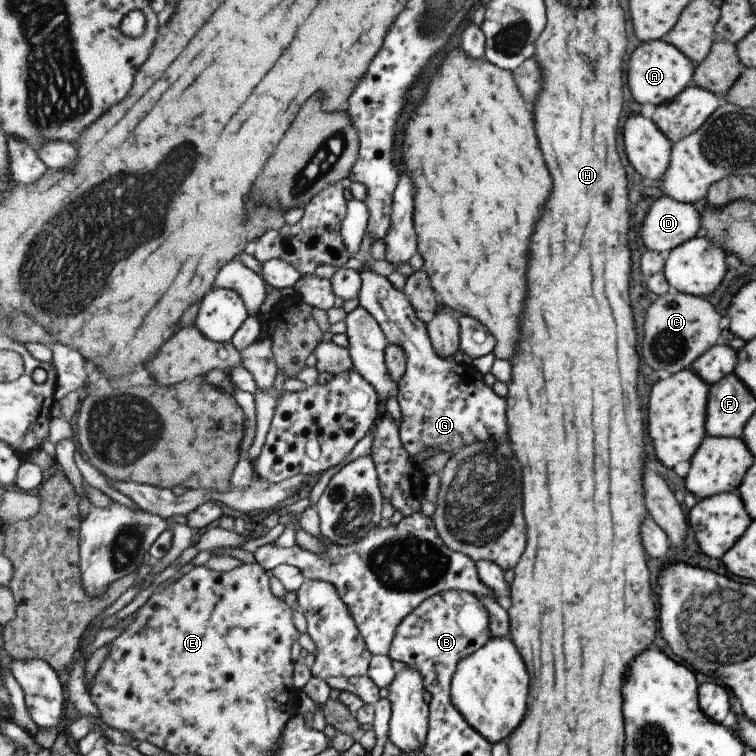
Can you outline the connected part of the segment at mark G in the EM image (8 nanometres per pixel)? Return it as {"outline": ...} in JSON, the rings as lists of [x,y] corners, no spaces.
{"outline":[[[361,270],[361,274],[360,306],[377,318],[388,343],[399,344],[407,352],[408,366],[399,382],[398,404],[402,410],[400,437],[410,456],[417,458],[431,448],[454,454],[478,437],[491,436],[497,442],[509,442],[507,400],[495,394],[485,376],[472,364],[459,364],[435,352],[427,322],[418,316],[405,292],[397,290],[377,272]]]}

